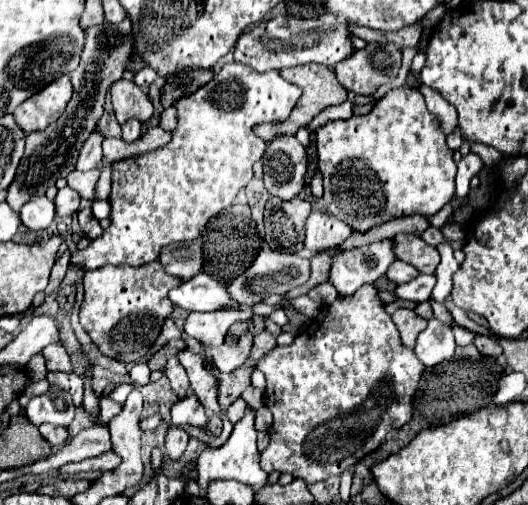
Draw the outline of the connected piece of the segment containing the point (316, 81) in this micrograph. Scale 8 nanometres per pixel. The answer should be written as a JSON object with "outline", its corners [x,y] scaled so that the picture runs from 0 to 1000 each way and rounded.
{"outline":[[[578,127],[578,131],[540,135],[540,139],[532,139],[532,150],[536,150],[540,158],[547,158],[551,166],[566,170],[566,174],[574,178],[574,190],[566,194],[566,202],[563,202],[563,210],[555,214],[551,230],[547,230],[536,246],[494,246],[494,250],[483,253],[483,265],[487,265],[491,273],[498,273],[502,281],[509,281],[509,277],[517,277],[517,273],[525,273],[525,269],[532,269],[532,265],[555,265],[555,269],[559,269],[559,261],[563,261],[566,253],[581,250],[608,218],[616,218],[619,210],[634,210],[634,206],[646,206],[646,202],[657,198],[657,178],[638,162],[634,143],[631,143],[627,135],[608,131],[608,127]]]}

